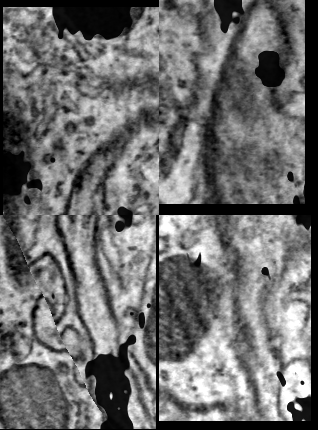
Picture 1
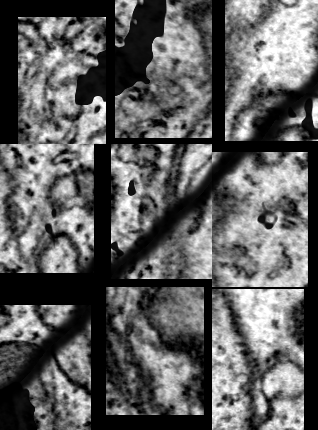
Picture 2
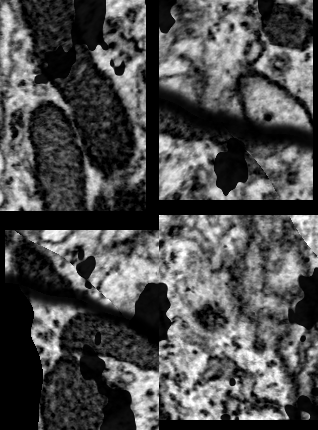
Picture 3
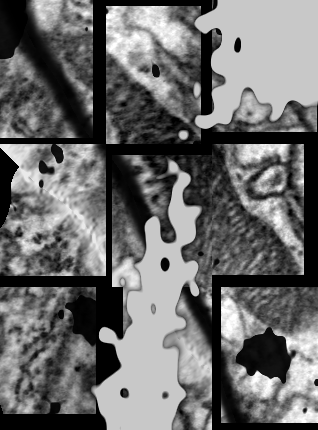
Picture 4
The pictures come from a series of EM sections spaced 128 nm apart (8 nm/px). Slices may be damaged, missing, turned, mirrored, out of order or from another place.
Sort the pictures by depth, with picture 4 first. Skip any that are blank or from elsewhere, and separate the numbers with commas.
4, 2, 1, 3

